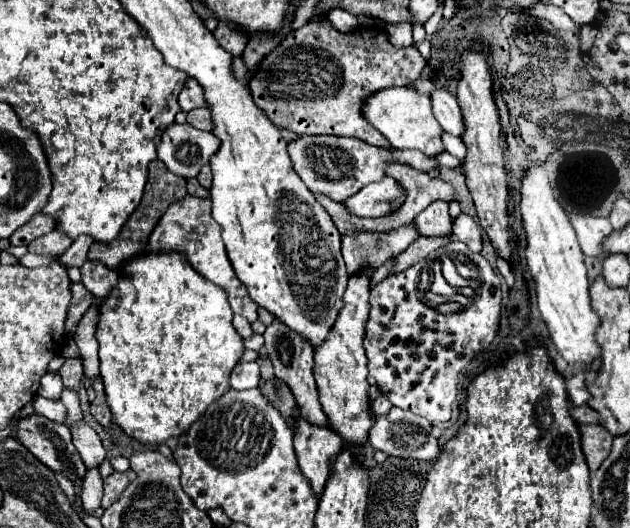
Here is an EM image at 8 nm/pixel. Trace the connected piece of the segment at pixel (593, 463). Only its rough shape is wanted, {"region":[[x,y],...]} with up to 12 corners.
{"region":[[578,425],[588,469],[598,469],[612,449],[598,425]]}

